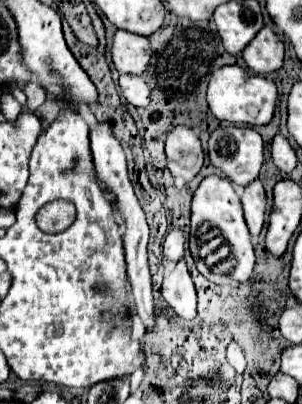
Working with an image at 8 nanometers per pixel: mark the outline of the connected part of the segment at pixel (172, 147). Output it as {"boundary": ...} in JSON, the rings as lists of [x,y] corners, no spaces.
{"boundary":[[[176,125],[168,131],[164,151],[168,157],[170,173],[174,177],[182,177],[184,181],[192,181],[204,163],[200,139],[194,135],[190,127],[184,125]]]}

